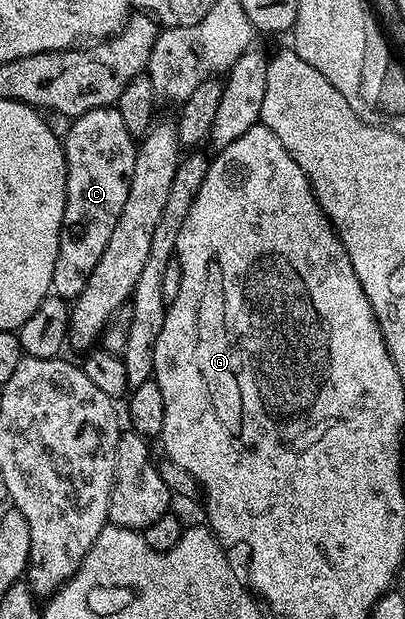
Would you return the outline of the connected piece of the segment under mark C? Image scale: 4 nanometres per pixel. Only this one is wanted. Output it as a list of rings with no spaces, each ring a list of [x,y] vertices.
[[[116,107],[87,111],[87,115],[72,118],[68,125],[69,130],[63,133],[67,167],[65,210],[59,255],[52,271],[52,292],[58,297],[75,299],[87,287],[87,279],[119,221],[131,185],[131,171],[135,171],[137,145]]]

